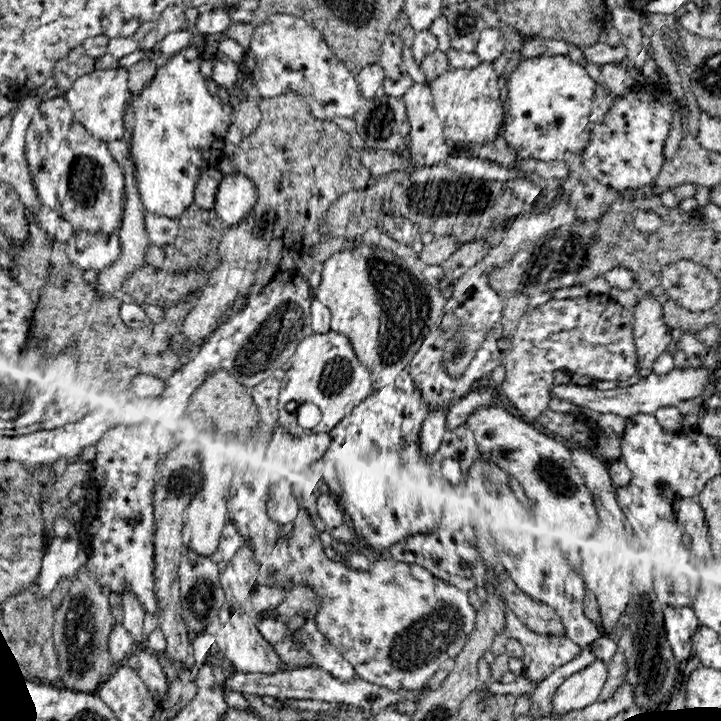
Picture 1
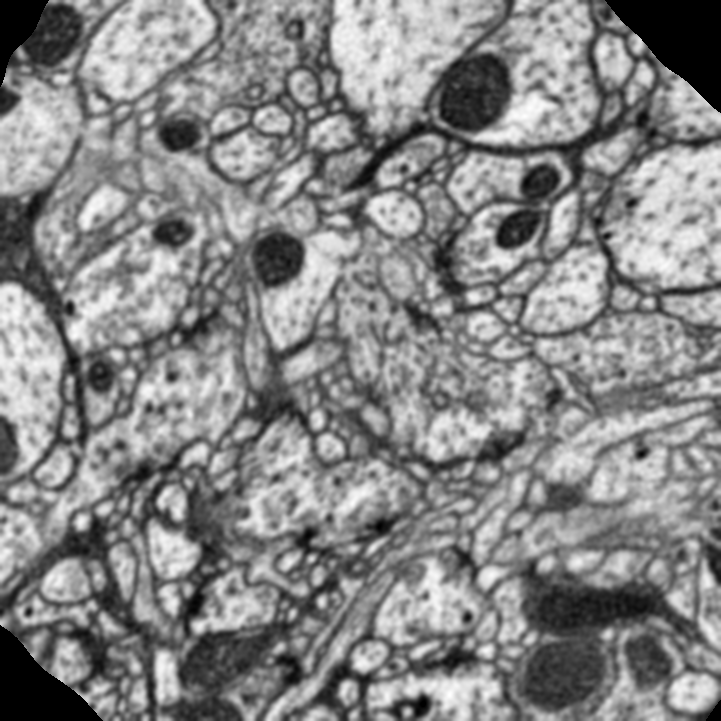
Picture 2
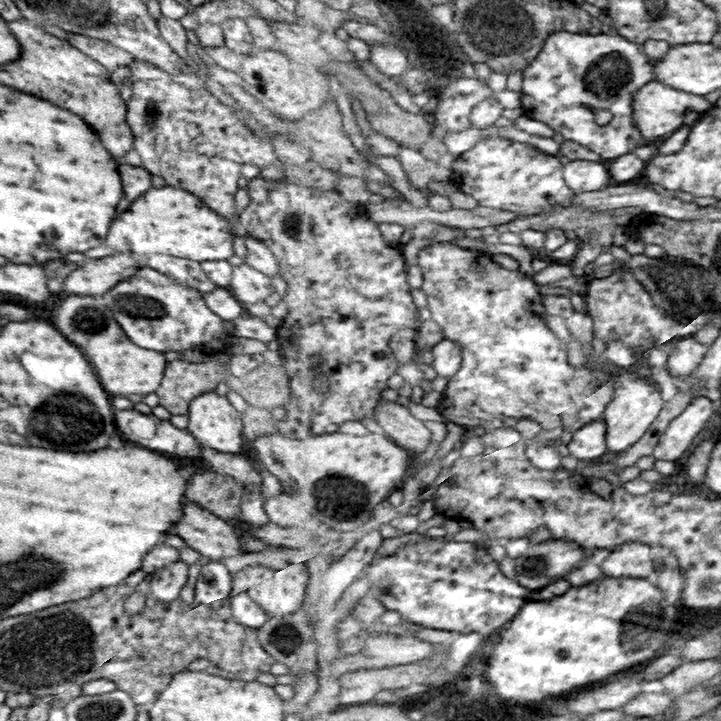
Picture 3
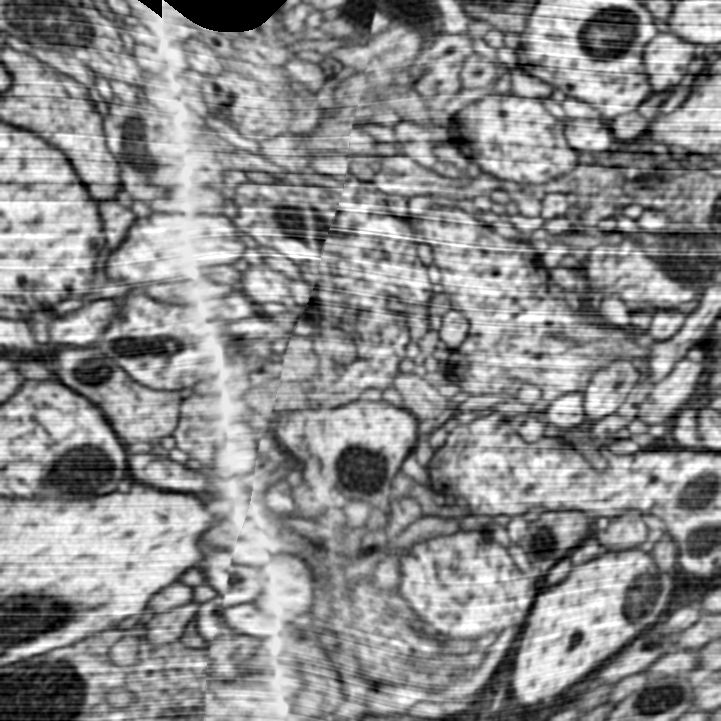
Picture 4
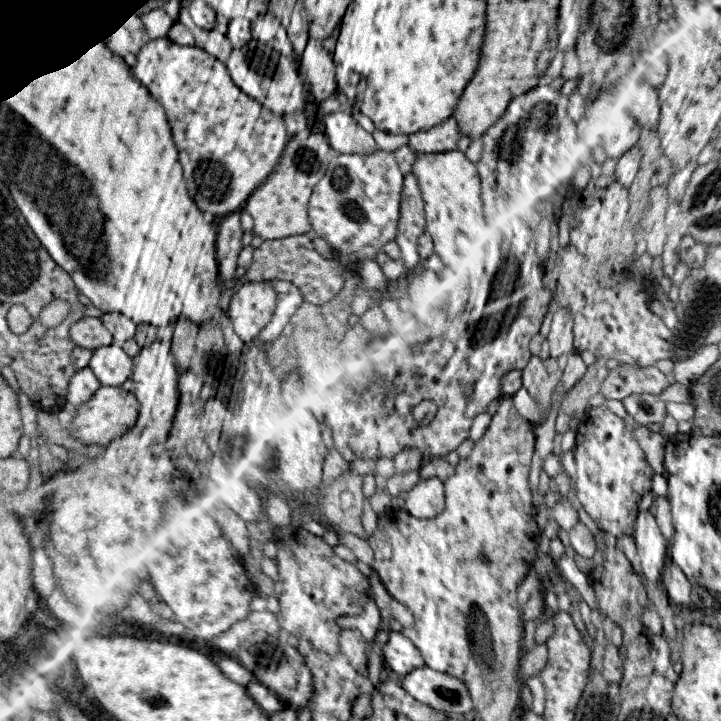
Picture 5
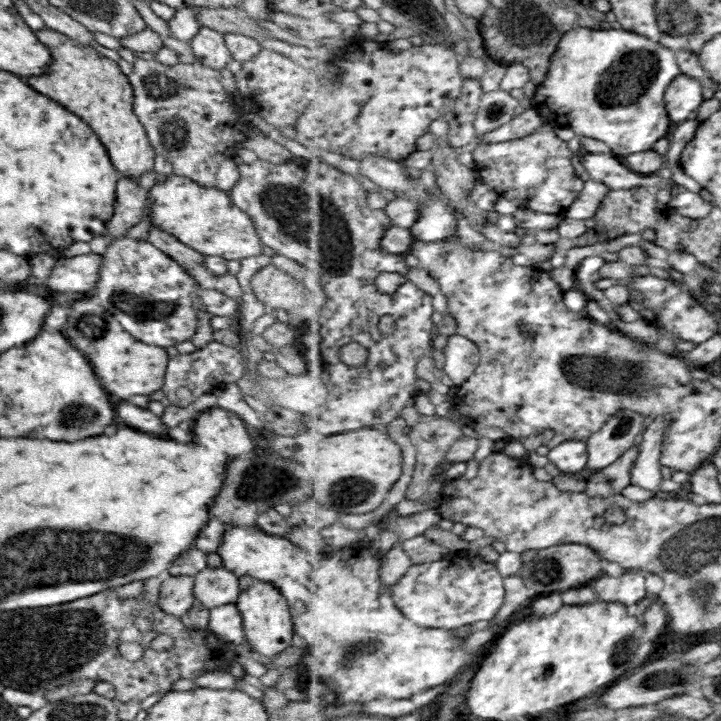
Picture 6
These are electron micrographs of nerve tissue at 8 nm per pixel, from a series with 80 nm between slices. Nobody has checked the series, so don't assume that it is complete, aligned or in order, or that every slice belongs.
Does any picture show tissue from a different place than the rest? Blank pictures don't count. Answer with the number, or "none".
1

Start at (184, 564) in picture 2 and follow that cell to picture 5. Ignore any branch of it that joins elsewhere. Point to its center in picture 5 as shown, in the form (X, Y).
(446, 695)

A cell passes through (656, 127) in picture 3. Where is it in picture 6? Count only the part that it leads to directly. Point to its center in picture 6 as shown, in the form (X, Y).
(684, 97)

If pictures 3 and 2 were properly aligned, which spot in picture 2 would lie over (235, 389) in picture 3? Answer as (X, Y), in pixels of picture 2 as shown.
(406, 248)

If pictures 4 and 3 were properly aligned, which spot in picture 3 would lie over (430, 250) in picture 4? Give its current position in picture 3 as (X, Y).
(420, 279)

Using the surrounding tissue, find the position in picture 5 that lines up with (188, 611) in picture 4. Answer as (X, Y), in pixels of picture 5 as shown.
(112, 340)

